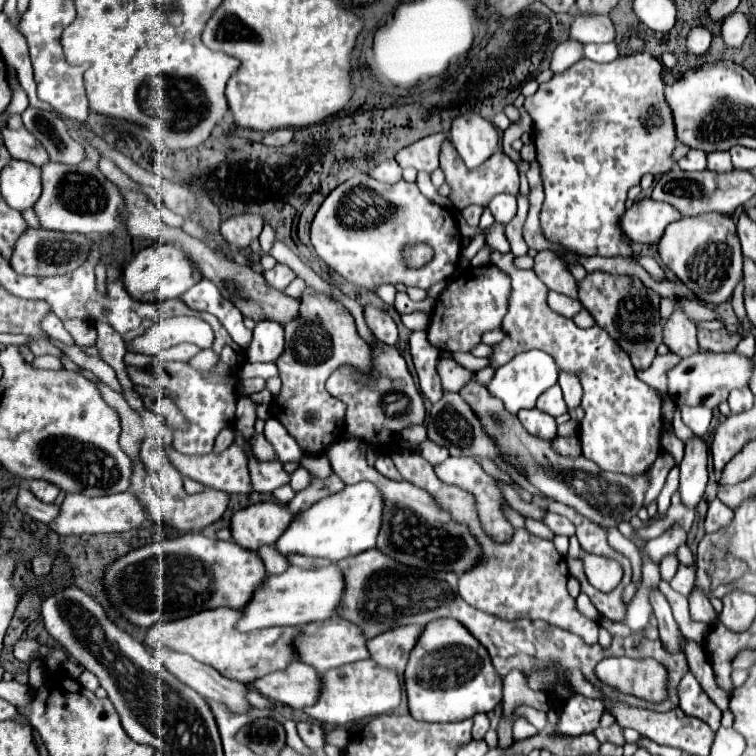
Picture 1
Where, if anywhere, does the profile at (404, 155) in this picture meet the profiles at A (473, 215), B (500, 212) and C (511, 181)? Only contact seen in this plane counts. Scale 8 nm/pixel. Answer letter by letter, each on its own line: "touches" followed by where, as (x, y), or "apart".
A: apart
B: apart
C: touches (439, 153)

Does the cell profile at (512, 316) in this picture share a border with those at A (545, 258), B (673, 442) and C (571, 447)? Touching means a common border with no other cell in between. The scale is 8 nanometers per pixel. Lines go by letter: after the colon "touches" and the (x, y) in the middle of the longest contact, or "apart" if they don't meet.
A: touches (539, 278)
B: touches (661, 436)
C: touches (580, 445)

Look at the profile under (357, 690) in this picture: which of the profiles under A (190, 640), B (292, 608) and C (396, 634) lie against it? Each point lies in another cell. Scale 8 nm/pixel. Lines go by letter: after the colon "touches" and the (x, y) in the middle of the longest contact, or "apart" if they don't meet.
A: apart
B: apart
C: touches (385, 668)

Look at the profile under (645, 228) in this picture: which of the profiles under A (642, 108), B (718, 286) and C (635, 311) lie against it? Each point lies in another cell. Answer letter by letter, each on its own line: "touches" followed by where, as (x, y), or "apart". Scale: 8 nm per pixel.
A: touches (620, 228)
B: touches (666, 227)
C: apart

